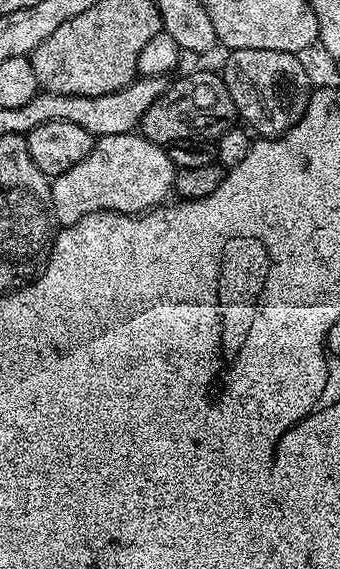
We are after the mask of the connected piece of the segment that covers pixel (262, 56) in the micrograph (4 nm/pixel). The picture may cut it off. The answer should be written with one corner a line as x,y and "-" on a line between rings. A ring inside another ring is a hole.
231,50
227,55
221,75
240,121
262,139
282,136
306,112
313,89
301,58
277,50

